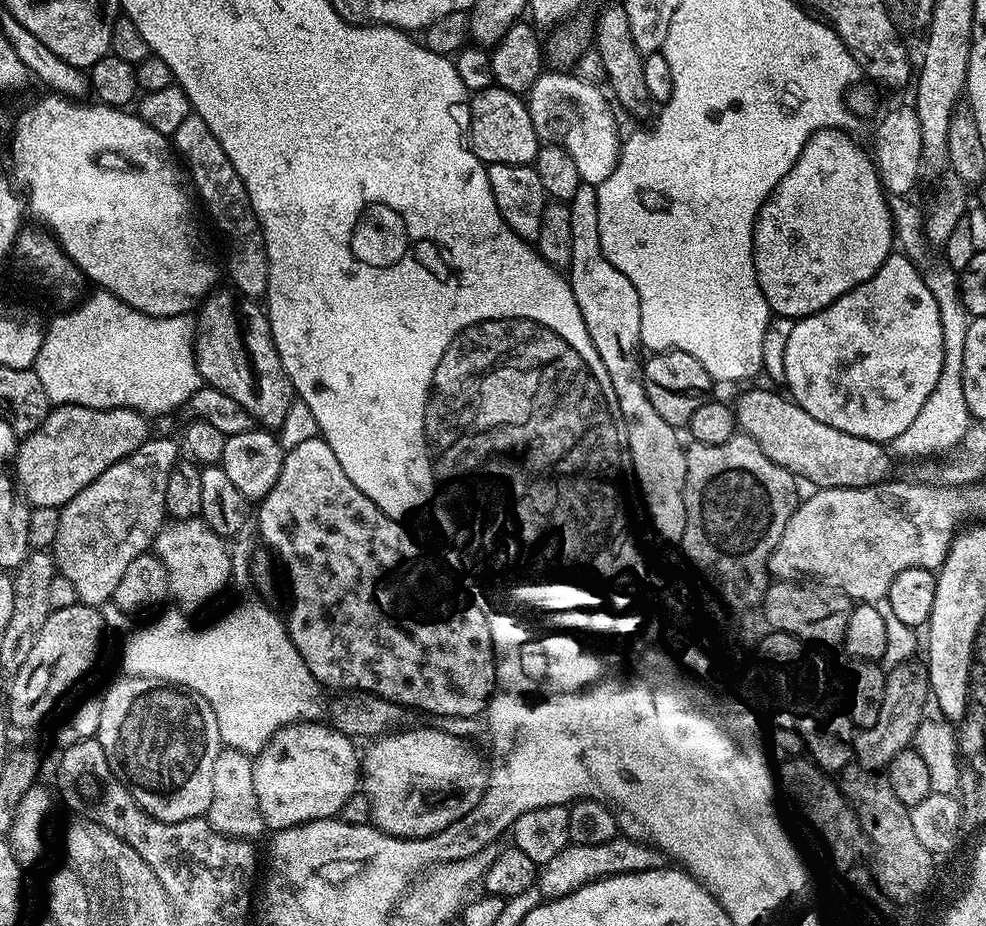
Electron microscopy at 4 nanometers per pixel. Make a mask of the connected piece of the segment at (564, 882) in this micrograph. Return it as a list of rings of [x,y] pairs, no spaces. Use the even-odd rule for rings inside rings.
[[[617,838],[601,844],[569,844],[562,850],[562,854],[554,854],[554,858],[550,858],[550,862],[546,862],[539,869],[538,891],[545,901],[557,900],[594,880],[603,880],[605,876],[649,872],[655,868],[663,868],[665,864],[666,857],[663,852],[627,838]]]

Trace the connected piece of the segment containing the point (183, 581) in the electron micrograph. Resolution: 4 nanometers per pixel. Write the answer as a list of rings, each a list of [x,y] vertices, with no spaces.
[[[203,519],[172,522],[156,537],[155,555],[164,564],[168,575],[171,599],[176,599],[185,613],[191,614],[207,604],[212,604],[224,591],[232,579],[233,553],[228,552],[229,545],[215,532],[209,532]]]

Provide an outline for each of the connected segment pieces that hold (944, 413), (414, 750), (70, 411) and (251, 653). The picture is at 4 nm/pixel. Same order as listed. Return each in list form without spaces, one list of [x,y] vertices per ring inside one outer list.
[[[936,264],[929,272],[923,273],[924,281],[929,290],[934,294],[934,300],[938,302],[939,314],[943,320],[944,334],[944,361],[942,362],[942,374],[938,378],[938,386],[930,394],[928,404],[922,406],[918,418],[898,434],[898,438],[890,441],[890,448],[893,453],[898,452],[902,456],[920,456],[916,458],[930,458],[934,452],[951,453],[953,449],[963,440],[964,435],[968,433],[970,427],[970,417],[968,407],[966,406],[966,394],[963,393],[962,384],[962,350],[966,350],[966,330],[970,313],[968,307],[964,305],[964,300],[960,297],[960,278],[957,269],[952,269],[948,264]]]
[[[420,728],[417,732],[405,730],[395,736],[381,738],[362,760],[362,795],[368,802],[370,820],[388,836],[400,836],[403,840],[422,840],[446,830],[458,822],[482,798],[488,785],[488,764],[468,745],[467,739],[451,731],[439,732],[436,728]]]
[[[58,404],[49,411],[44,421],[28,436],[19,441],[14,461],[14,476],[22,489],[22,496],[33,509],[53,508],[59,510],[74,498],[102,470],[114,466],[122,458],[126,458],[138,446],[142,446],[149,439],[149,421],[144,413],[136,412],[132,408],[87,408],[77,404]]]
[[[255,599],[242,601],[217,624],[208,624],[205,628],[188,628],[183,611],[166,613],[157,624],[138,629],[125,642],[123,669],[129,676],[140,676],[143,680],[179,686],[199,697],[206,708],[208,703],[207,711],[210,716],[212,711],[214,732],[216,728],[221,742],[228,747],[225,749],[249,758],[263,751],[274,736],[284,729],[292,725],[303,725],[305,722],[319,721],[320,692],[322,693],[321,685],[316,683],[316,679],[302,662],[298,650],[289,640],[285,621],[281,617],[279,620],[263,604],[263,599]]]

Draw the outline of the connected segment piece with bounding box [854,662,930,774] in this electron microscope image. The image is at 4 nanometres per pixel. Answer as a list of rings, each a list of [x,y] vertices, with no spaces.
[[[907,662],[898,665],[887,673],[884,681],[884,693],[882,694],[882,710],[878,710],[878,722],[874,722],[874,726],[863,729],[855,737],[854,740],[854,760],[865,768],[865,773],[876,774],[879,770],[887,769],[892,759],[900,752],[905,751],[911,745],[914,734],[918,730],[920,721],[925,719],[924,703],[929,703],[930,689],[928,686],[928,669],[923,663],[914,664],[915,662]]]

